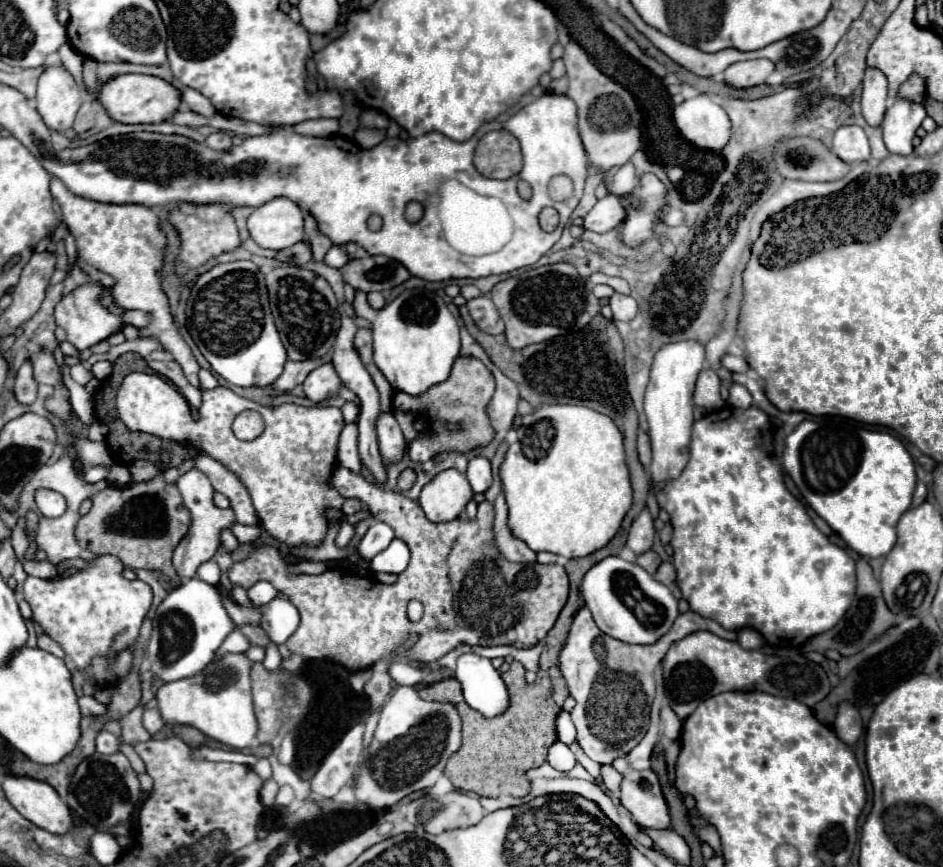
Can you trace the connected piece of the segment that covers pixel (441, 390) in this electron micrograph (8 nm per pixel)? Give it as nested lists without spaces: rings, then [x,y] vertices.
[[[458,356],[454,362],[452,374],[446,382],[436,384],[426,392],[426,396],[406,396],[404,392],[394,394],[394,410],[428,410],[428,416],[434,416],[434,434],[430,438],[418,438],[408,444],[408,456],[414,462],[426,462],[434,454],[444,450],[458,450],[466,452],[476,446],[484,446],[492,440],[494,430],[490,428],[490,420],[486,416],[486,404],[494,394],[494,376],[492,372],[474,358]]]

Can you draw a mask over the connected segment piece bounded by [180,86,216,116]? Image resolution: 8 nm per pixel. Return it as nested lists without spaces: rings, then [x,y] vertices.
[[[182,86],[180,90],[182,90],[182,104],[184,106],[188,106],[190,110],[194,110],[198,114],[204,114],[204,116],[214,116],[216,114],[212,102],[208,98],[204,98],[200,92],[196,92],[192,88],[186,88],[186,86]]]

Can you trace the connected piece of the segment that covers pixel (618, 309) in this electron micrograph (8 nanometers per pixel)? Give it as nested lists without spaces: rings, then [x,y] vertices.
[[[614,292],[610,296],[610,308],[614,312],[614,320],[622,320],[622,322],[628,322],[636,316],[638,312],[638,306],[636,306],[636,300],[632,296],[626,296],[626,294],[618,294]]]

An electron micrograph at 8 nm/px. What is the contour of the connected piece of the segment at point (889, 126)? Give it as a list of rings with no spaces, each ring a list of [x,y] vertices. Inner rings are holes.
[[[896,98],[886,110],[882,122],[884,144],[890,154],[908,156],[912,152],[912,138],[926,118],[926,108],[922,104],[914,104],[902,98]]]

